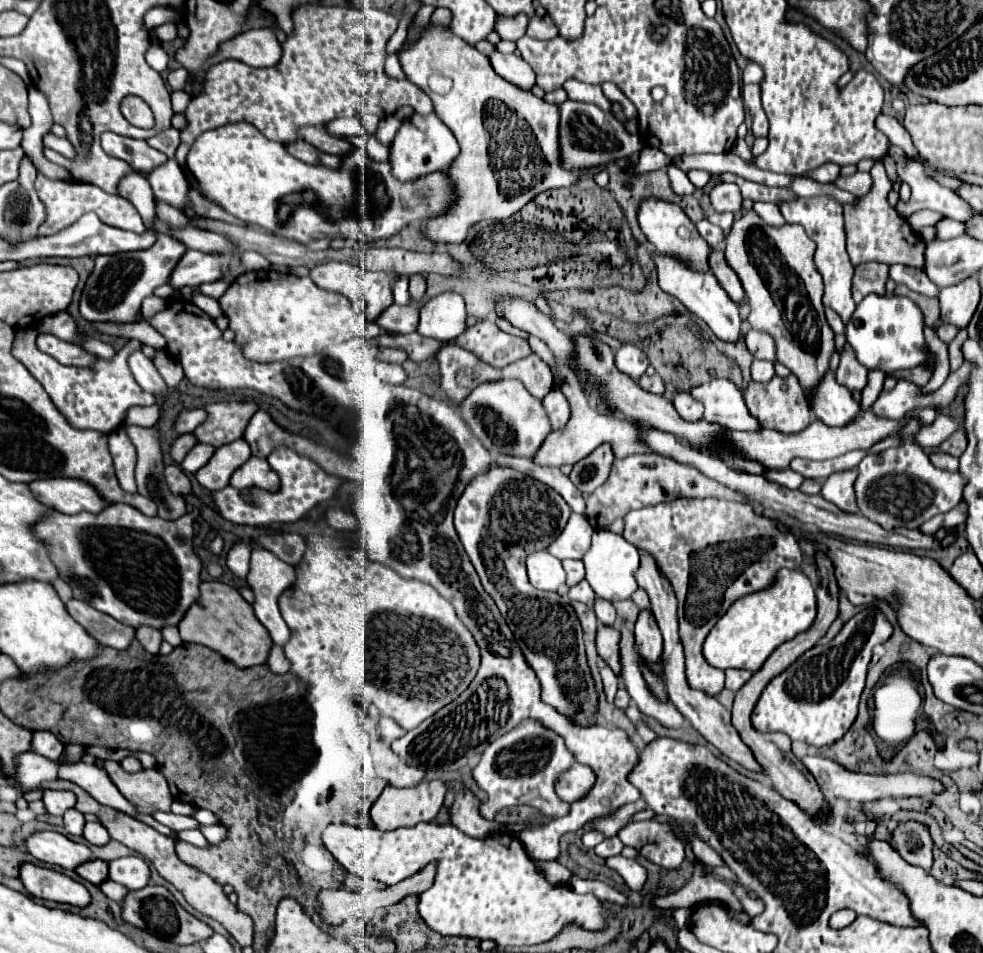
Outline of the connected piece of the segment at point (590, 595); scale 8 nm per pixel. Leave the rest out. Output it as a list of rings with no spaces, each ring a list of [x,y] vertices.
[[[584,579],[576,584],[576,587],[572,587],[572,589],[568,591],[568,597],[574,601],[580,601],[582,603],[588,603],[588,605],[593,605],[595,593],[589,583]]]

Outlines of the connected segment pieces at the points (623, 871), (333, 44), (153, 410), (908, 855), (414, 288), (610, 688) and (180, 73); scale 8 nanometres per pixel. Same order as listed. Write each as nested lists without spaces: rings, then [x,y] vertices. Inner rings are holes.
[[[614,855],[614,857],[608,857],[608,867],[618,871],[626,885],[632,891],[640,891],[644,881],[646,881],[646,869],[642,865],[638,865],[634,859],[626,859],[622,855]]]
[[[304,5],[298,11],[294,11],[292,21],[294,21],[294,33],[282,45],[282,59],[274,67],[254,69],[254,67],[244,65],[242,61],[222,61],[218,65],[212,65],[206,71],[204,83],[202,83],[202,87],[204,87],[202,95],[192,97],[192,101],[188,103],[188,107],[184,111],[184,117],[188,123],[180,131],[182,143],[176,151],[176,161],[180,165],[186,163],[188,149],[200,133],[228,125],[228,123],[240,123],[240,121],[252,123],[264,137],[286,145],[286,143],[292,143],[298,139],[298,129],[302,125],[330,123],[336,117],[352,118],[348,115],[366,111],[383,118],[394,115],[396,109],[400,109],[404,105],[412,107],[420,115],[428,115],[434,111],[430,97],[424,95],[424,91],[420,91],[420,87],[416,87],[414,83],[408,83],[408,81],[390,79],[384,73],[384,57],[386,57],[384,47],[398,27],[398,19],[394,15],[376,11],[376,15],[372,15],[372,19],[368,19],[366,13],[362,13],[358,9]]]
[[[132,407],[126,417],[126,425],[142,425],[142,427],[154,427],[160,417],[160,407]]]
[[[916,821],[900,823],[894,829],[894,843],[896,851],[912,865],[922,867],[924,871],[930,871],[932,867],[932,839],[924,825]]]
[[[410,275],[410,295],[416,303],[422,301],[426,293],[426,279],[422,275]]]
[[[604,667],[602,669],[602,681],[604,681],[604,693],[606,693],[608,701],[614,701],[614,695],[616,695],[618,683],[620,683],[618,675],[610,667]]]
[[[180,67],[178,69],[174,69],[170,71],[170,75],[168,75],[168,85],[171,87],[172,91],[183,90],[188,77],[189,73],[185,68]]]

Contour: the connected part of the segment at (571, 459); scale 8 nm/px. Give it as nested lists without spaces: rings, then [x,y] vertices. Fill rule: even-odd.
[[[558,365],[558,373],[560,377],[564,377],[560,391],[566,395],[568,403],[570,403],[570,421],[564,429],[552,431],[544,445],[540,447],[540,451],[536,453],[534,461],[548,465],[548,467],[562,467],[562,465],[574,465],[580,459],[588,457],[596,447],[600,447],[600,443],[610,443],[614,457],[616,459],[624,459],[628,455],[636,455],[636,453],[652,453],[650,447],[642,441],[640,433],[644,429],[642,423],[626,419],[626,417],[614,417],[614,415],[602,415],[600,411],[596,411],[590,401],[586,399],[584,391],[578,387],[576,375],[566,367],[566,365]]]

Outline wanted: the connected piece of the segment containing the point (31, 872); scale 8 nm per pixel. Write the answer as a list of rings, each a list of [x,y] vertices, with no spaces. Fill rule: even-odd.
[[[32,863],[22,865],[20,881],[24,883],[24,887],[30,895],[34,895],[34,897],[38,895],[38,897],[54,901],[54,903],[68,903],[72,907],[84,909],[92,901],[88,889],[82,883],[78,883],[62,873],[32,865]]]

